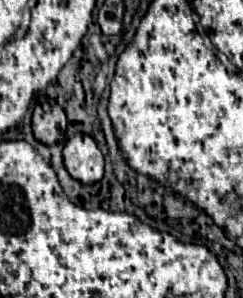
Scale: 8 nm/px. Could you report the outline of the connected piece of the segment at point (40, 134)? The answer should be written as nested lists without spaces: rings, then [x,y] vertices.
[[[42,97],[42,105],[34,107],[32,113],[32,133],[44,145],[56,145],[66,135],[66,113],[64,109],[48,97]]]

